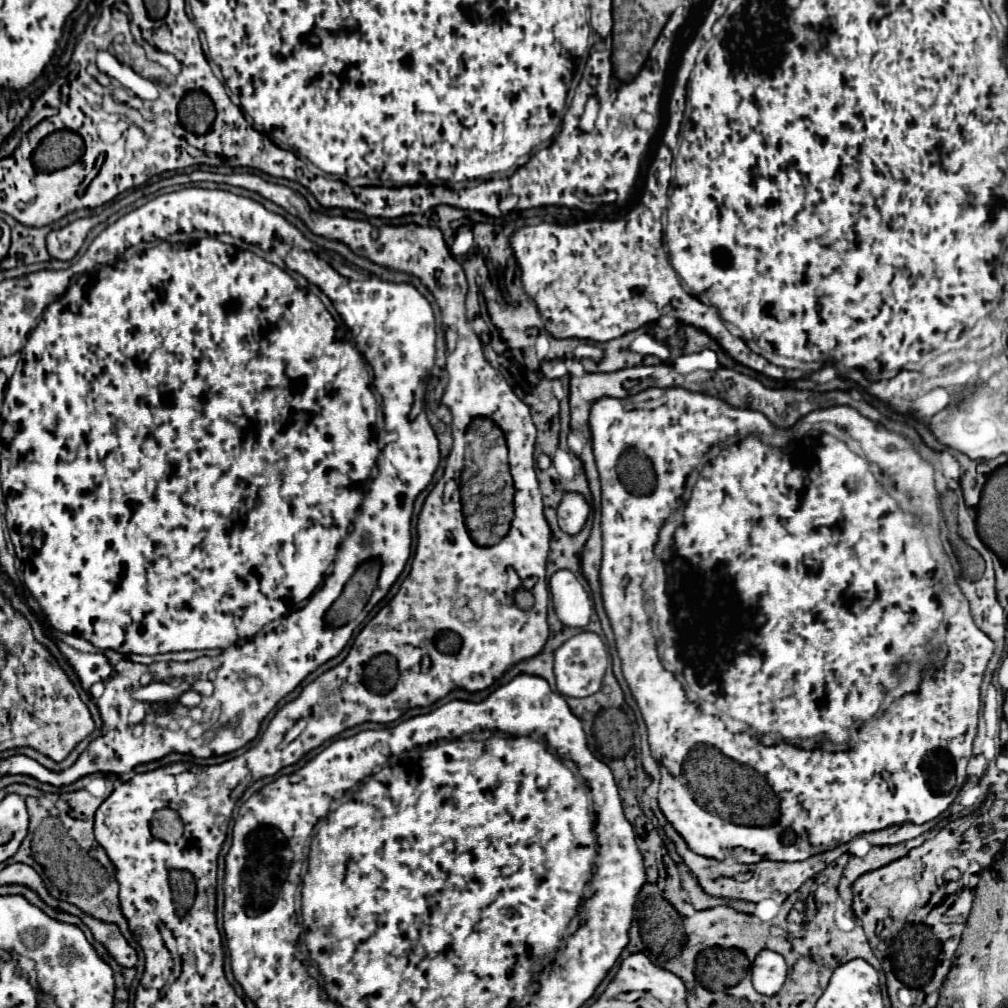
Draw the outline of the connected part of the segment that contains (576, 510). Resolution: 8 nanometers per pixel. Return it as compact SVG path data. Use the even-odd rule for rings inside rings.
M566 493L558 506L558 525L562 531L576 535L588 519L588 503L578 493Z

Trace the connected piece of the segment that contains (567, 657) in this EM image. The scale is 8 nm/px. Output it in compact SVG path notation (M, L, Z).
M580 633L554 651L556 689L566 697L588 697L602 685L609 666L609 653L603 639L596 633Z

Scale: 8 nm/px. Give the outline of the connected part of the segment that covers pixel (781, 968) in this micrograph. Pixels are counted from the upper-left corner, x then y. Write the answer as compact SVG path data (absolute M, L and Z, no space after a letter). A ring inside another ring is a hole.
M760 951L752 963L752 983L754 989L762 995L776 995L786 981L786 961L774 951Z

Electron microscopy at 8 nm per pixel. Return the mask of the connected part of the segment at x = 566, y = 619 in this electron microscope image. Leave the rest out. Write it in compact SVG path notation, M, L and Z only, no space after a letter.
M558 571L550 577L550 593L556 615L568 627L586 627L590 621L590 597L582 583L570 571Z

